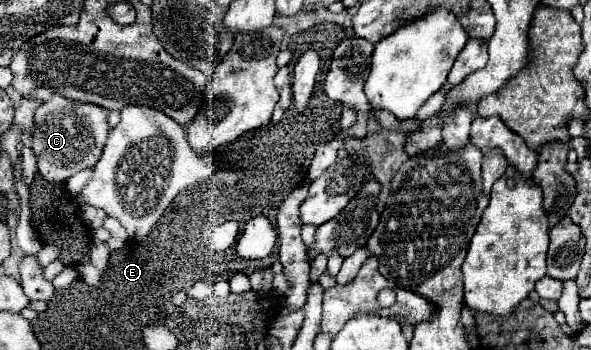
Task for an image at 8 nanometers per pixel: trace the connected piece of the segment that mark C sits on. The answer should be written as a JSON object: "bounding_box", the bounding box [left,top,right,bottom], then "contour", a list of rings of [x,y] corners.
{"bounding_box":[32,95,108,181],"contour":[[[54,95],[36,109],[32,149],[38,159],[38,173],[46,181],[66,181],[74,173],[92,167],[102,153],[108,135],[106,123],[108,111],[92,103],[72,103],[60,95]]]}

